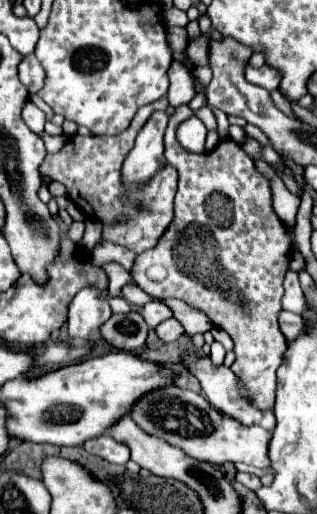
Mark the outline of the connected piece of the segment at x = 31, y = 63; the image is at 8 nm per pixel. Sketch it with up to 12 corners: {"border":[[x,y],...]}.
{"border":[[35,55],[23,57],[19,79],[37,93],[43,89],[45,71]]}

